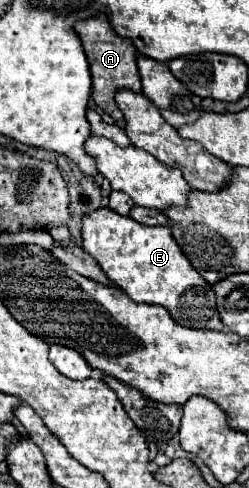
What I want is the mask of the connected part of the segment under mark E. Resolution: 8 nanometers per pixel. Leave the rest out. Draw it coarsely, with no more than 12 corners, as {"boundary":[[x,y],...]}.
{"boundary":[[110,208],[82,248],[134,302],[224,330],[210,284],[170,226]]}

